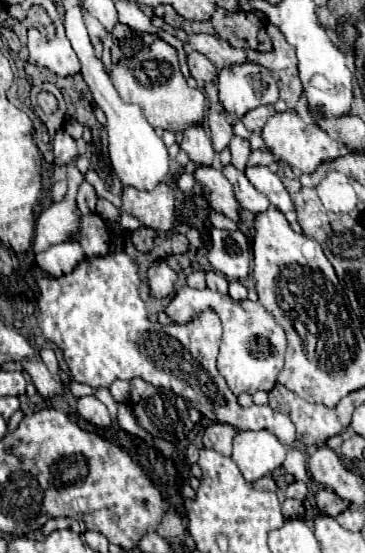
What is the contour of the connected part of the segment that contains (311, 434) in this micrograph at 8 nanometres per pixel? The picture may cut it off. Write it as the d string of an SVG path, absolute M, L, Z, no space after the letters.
M277 384L269 392L269 406L291 416L297 428L297 440L307 448L323 446L327 438L343 432L335 408L307 402L301 396L295 396L295 392L287 390L283 384Z

